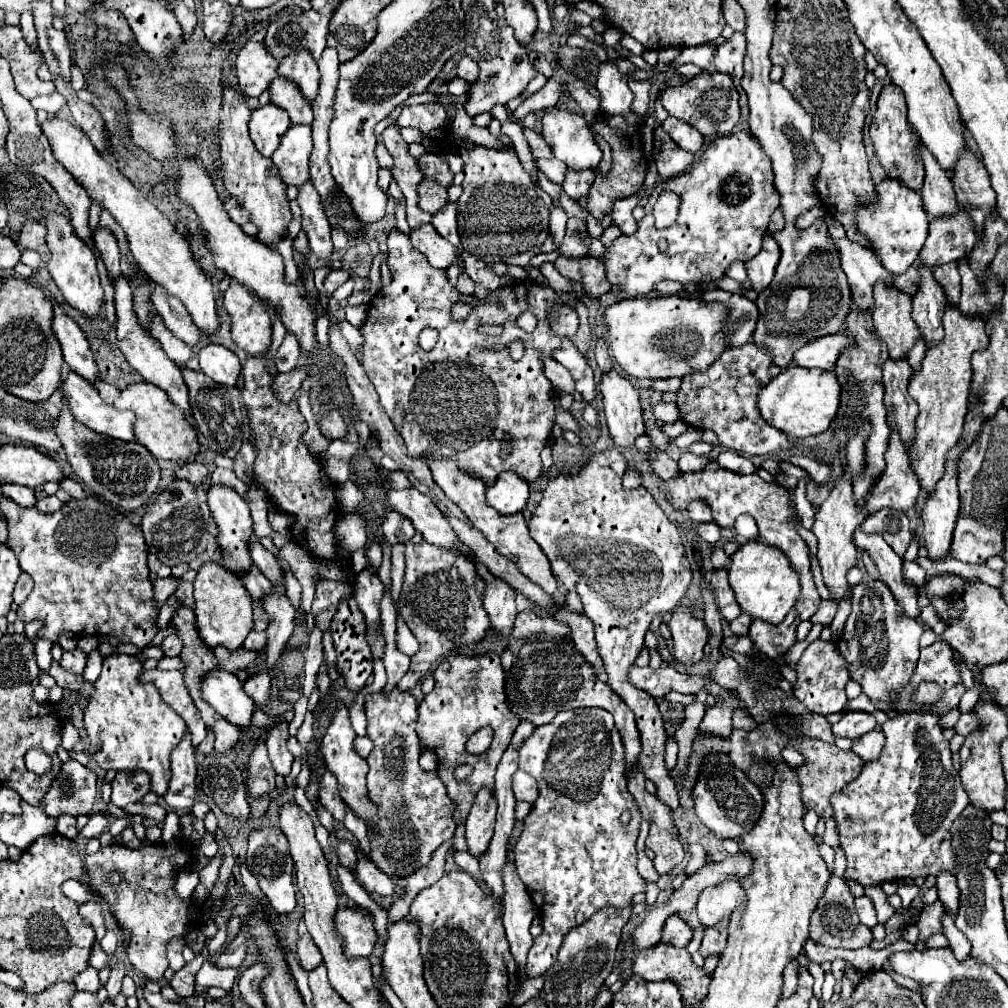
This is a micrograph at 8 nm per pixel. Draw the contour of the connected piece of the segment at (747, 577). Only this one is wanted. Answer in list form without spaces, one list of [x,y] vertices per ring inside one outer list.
[[[763,541],[743,543],[731,557],[727,565],[729,585],[737,597],[739,607],[751,615],[769,623],[781,623],[789,609],[797,603],[799,597],[799,575],[791,569],[789,559],[781,549],[767,545]]]

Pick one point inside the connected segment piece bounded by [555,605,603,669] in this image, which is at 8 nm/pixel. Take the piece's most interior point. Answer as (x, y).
(582, 628)

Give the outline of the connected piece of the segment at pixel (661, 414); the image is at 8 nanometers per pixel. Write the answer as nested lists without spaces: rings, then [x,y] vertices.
[[[661,401],[661,403],[655,403],[651,407],[651,411],[653,411],[655,419],[661,421],[661,423],[673,423],[673,421],[679,419],[679,411],[677,411],[675,403],[663,403]]]

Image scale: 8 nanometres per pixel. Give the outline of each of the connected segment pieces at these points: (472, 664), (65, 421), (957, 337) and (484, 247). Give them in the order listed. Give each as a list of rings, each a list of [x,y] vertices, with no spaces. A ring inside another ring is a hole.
[[[493,651],[481,657],[451,653],[437,665],[437,669],[433,671],[433,679],[435,679],[435,689],[429,695],[425,695],[425,699],[419,705],[417,735],[421,743],[425,743],[425,747],[437,755],[439,759],[437,775],[445,783],[447,793],[455,803],[453,819],[457,825],[463,825],[477,791],[493,785],[497,765],[505,749],[509,747],[509,741],[519,721],[517,717],[513,717],[513,711],[509,709],[505,693],[505,671],[501,667],[499,655]],[[485,725],[493,727],[493,743],[485,753],[473,757],[465,751],[465,743],[475,731],[479,731]],[[459,763],[473,765],[473,775],[469,777],[467,783],[457,783],[451,777],[453,769]]]
[[[63,405],[61,409],[57,437],[65,449],[67,461],[73,467],[75,475],[79,477],[83,487],[89,489],[91,493],[103,497],[105,501],[129,513],[147,505],[147,501],[155,495],[161,481],[161,469],[155,457],[137,441],[121,441],[85,429],[85,425],[73,419],[67,405]]]
[[[949,303],[943,315],[943,329],[945,337],[941,339],[941,343],[927,347],[921,369],[913,371],[907,385],[907,393],[919,405],[919,415],[915,419],[915,439],[909,443],[909,461],[921,489],[927,495],[933,493],[933,485],[937,485],[937,481],[941,479],[941,473],[945,471],[947,451],[957,445],[963,431],[973,375],[971,355],[973,351],[981,351],[989,345],[987,321],[981,321],[981,317],[965,317],[955,305]]]
[[[475,145],[473,151],[461,151],[463,159],[463,195],[457,201],[457,221],[461,245],[467,253],[487,263],[487,255],[499,255],[503,263],[529,267],[529,259],[539,253],[549,235],[549,209],[553,199],[525,173],[513,147],[489,149]]]

